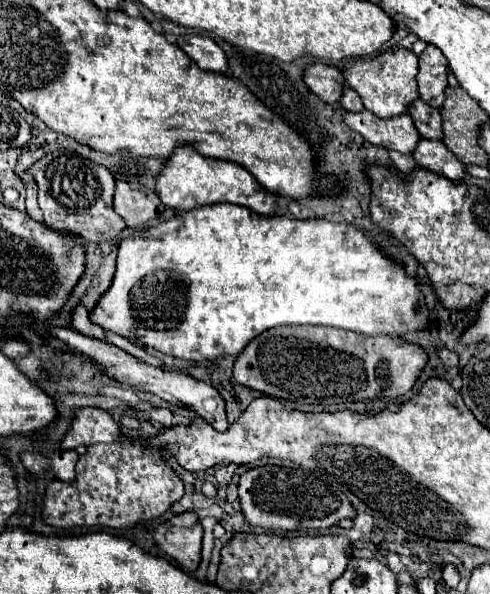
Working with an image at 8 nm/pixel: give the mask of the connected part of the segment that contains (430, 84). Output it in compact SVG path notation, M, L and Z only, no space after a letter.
M427 44L419 54L419 96L433 108L441 108L447 88L447 60L439 48Z

